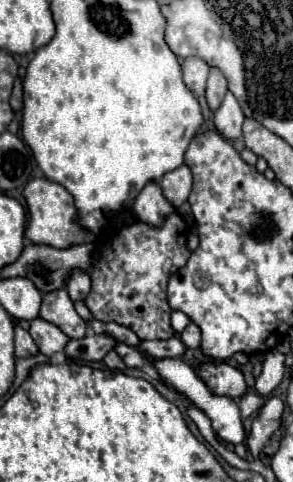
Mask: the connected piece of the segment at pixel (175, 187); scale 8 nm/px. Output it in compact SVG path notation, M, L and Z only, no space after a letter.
M183 164L183 166L167 172L167 174L159 180L159 186L163 188L165 198L167 198L175 208L179 208L179 206L187 200L187 196L189 196L189 192L191 192L191 170L189 170L189 166Z

